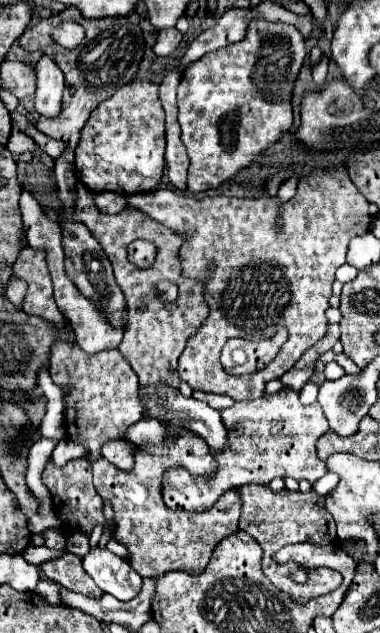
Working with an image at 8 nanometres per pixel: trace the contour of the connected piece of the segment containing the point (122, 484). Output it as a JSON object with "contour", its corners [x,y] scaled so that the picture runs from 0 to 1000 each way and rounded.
{"contour":[[[474,681],[463,700],[437,706],[374,703],[358,709],[358,731],[342,747],[300,738],[279,725],[242,735],[247,769],[274,791],[289,791],[305,823],[305,855],[342,870],[342,893],[374,912],[416,912],[442,902],[521,905],[542,896],[563,864],[584,848],[626,836],[637,810],[637,785],[621,773],[600,773],[542,807],[468,807],[432,795],[426,757],[447,738],[484,738],[505,754],[563,754],[568,725],[542,697],[511,684]]]}

